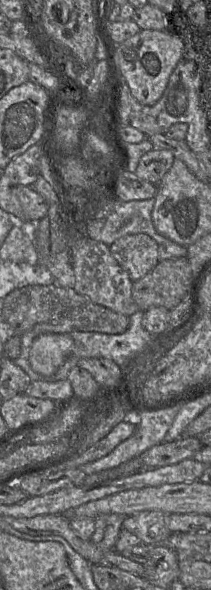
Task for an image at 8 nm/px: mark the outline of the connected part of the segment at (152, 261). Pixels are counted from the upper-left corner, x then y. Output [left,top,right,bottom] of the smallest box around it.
[110,233,160,282]

